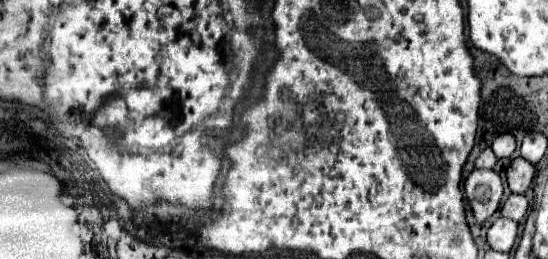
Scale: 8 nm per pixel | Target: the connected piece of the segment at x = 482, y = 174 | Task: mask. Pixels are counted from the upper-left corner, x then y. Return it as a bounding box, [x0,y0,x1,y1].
[464,168,504,222]

